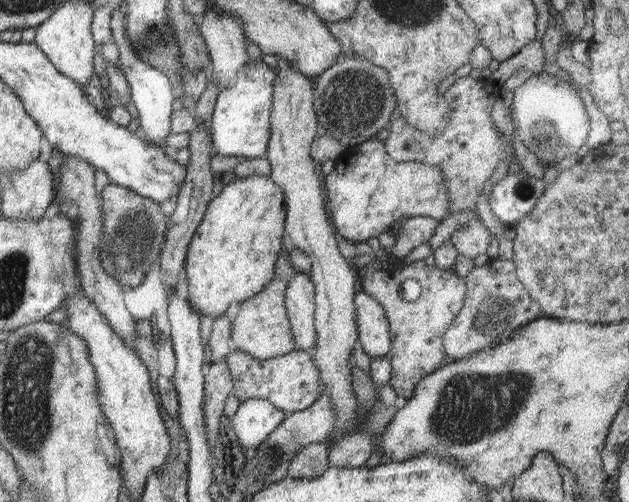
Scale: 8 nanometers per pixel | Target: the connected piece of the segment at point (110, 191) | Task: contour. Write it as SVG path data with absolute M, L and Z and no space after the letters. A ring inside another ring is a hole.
M108 184L99 195L103 211L102 241L99 245L102 247L100 260L103 270L120 285L138 287L145 280L152 262L162 255L168 217L158 202L118 184Z

